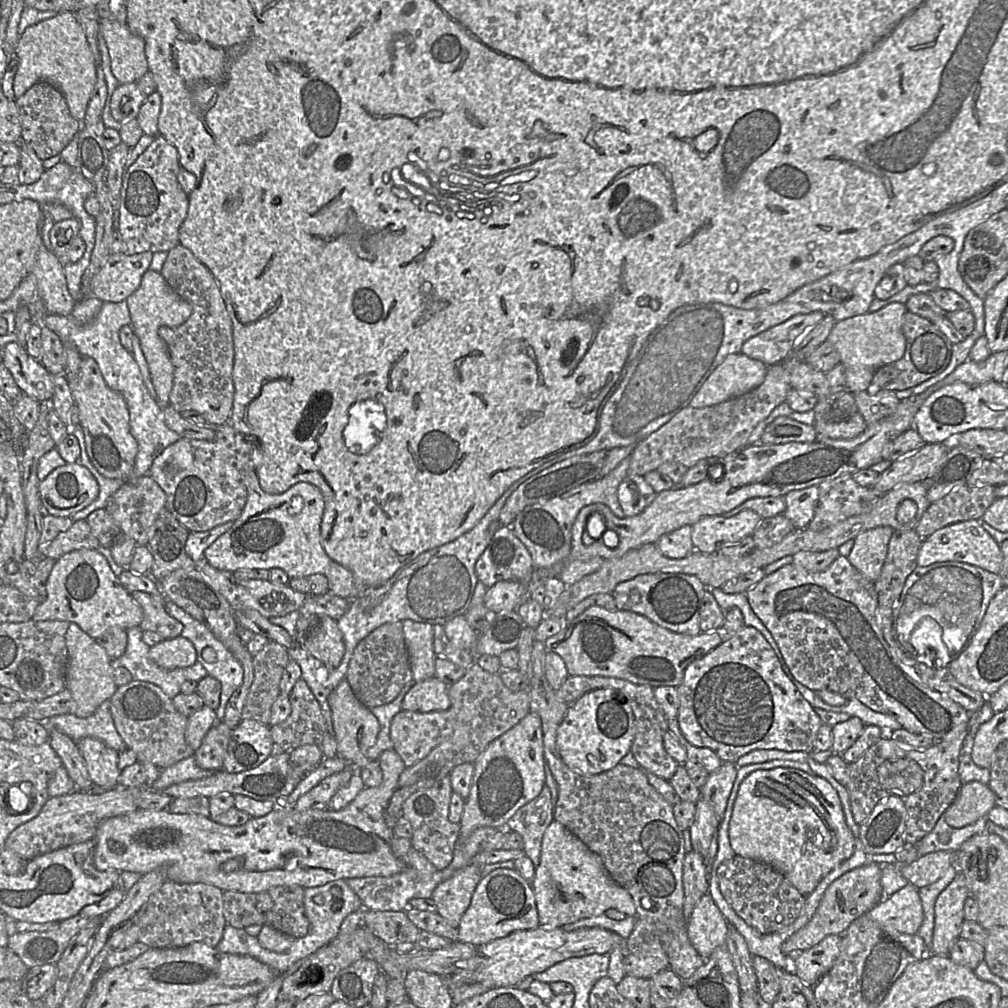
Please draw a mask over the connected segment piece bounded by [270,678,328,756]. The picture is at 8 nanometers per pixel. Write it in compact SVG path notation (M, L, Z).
M299 679L290 695L291 713L280 724L270 726L272 736L271 755L289 753L304 745L320 746L328 734L321 706L308 684Z

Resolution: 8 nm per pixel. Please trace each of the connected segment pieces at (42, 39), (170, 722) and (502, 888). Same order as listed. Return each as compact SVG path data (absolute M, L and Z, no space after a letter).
M59 12L52 18L27 27L19 37L13 57L17 61L13 84L16 99L34 84L48 82L62 92L71 115L82 123L97 80L96 61L74 13Z
M133 680L119 686L109 701L116 730L125 745L136 753L139 762L151 763L162 770L194 756L194 750L185 741L188 717L176 710L172 700L158 686Z
M501 868L483 875L478 882L471 903L459 923L457 942L478 947L515 931L531 930L538 926L539 919L531 884L516 870Z

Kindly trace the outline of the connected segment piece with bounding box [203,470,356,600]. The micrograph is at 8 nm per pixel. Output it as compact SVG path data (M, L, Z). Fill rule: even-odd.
M255 470L244 477L247 500L233 525L204 551L204 559L219 570L234 572L239 569L280 568L290 579L311 574L324 574L329 581L329 592L351 600L356 598L352 572L333 561L321 543L321 522L325 508L318 487L299 482L281 494L268 494L262 490Z

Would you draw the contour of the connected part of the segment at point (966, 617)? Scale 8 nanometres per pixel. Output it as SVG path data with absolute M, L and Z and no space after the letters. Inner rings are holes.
M946 561L926 567L917 566L907 577L894 609L895 634L899 642L909 642L916 625L924 618L935 620L942 630L944 649L940 650L948 667L977 632L993 597L1004 586L999 574L958 561Z

